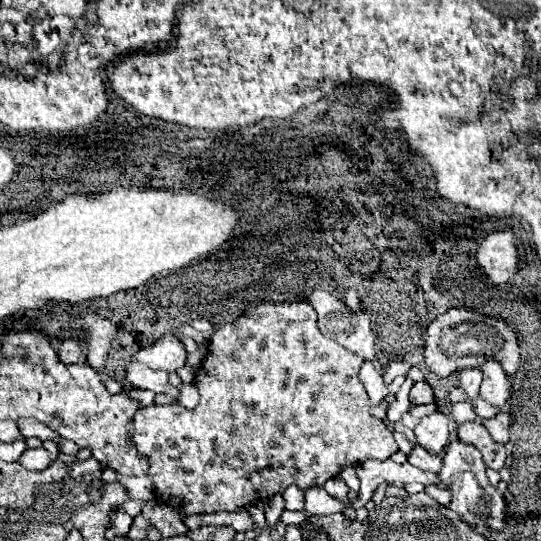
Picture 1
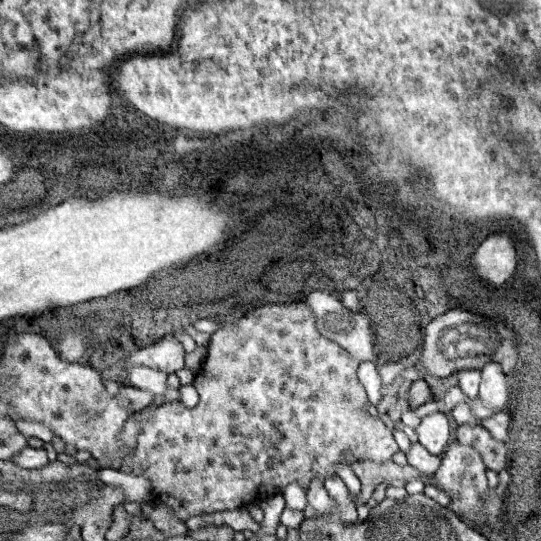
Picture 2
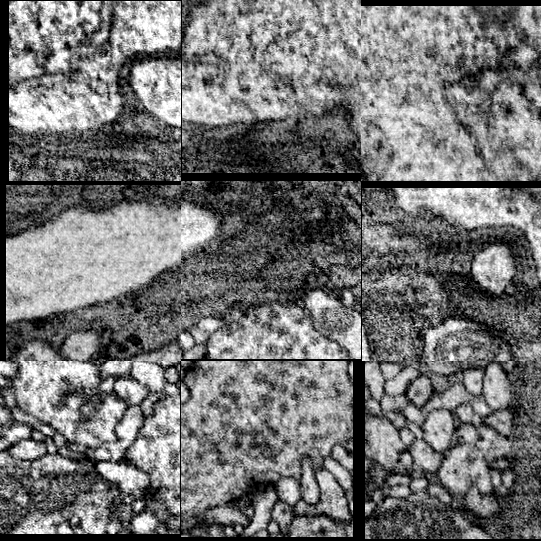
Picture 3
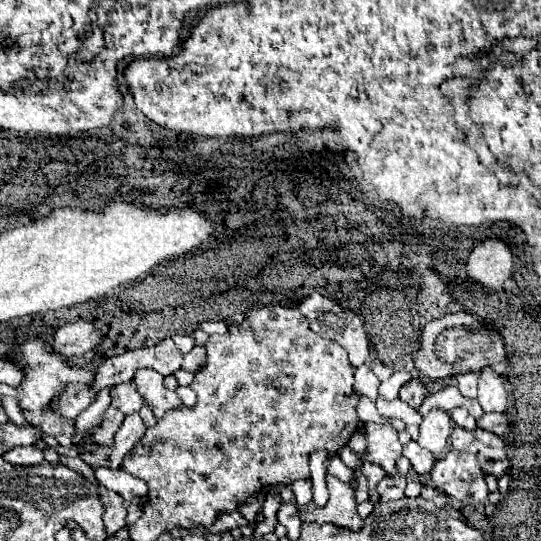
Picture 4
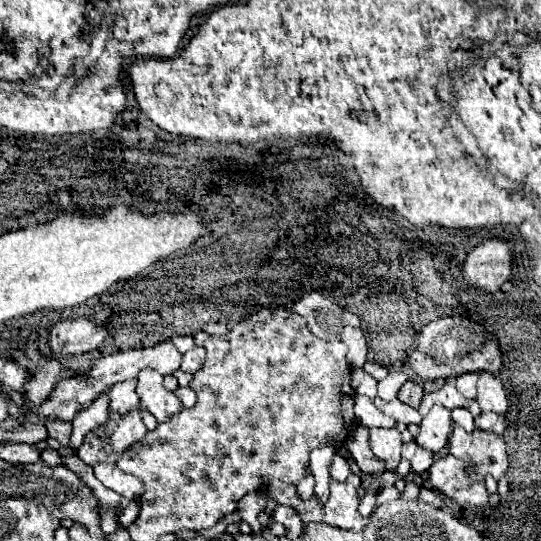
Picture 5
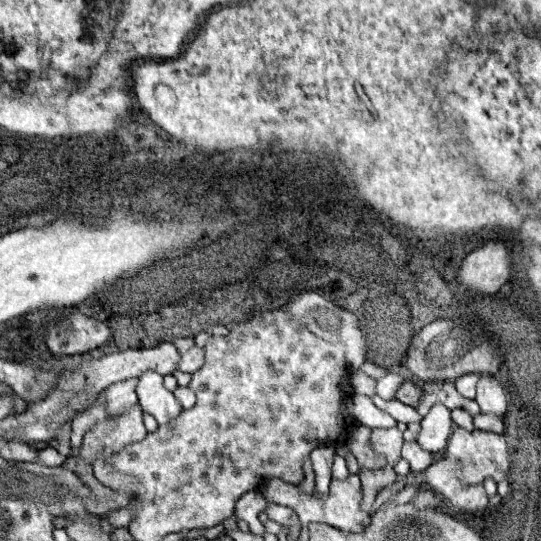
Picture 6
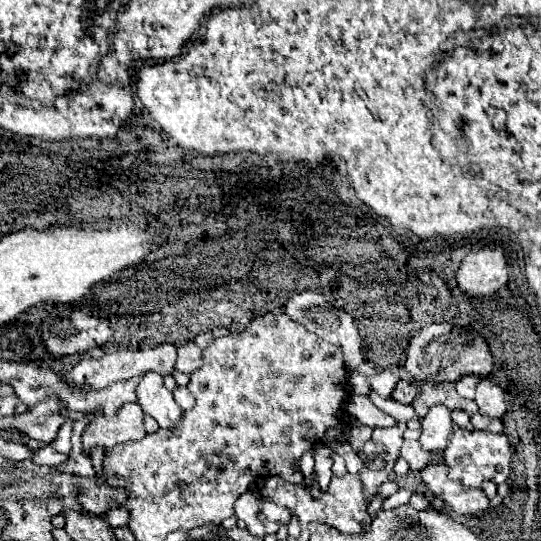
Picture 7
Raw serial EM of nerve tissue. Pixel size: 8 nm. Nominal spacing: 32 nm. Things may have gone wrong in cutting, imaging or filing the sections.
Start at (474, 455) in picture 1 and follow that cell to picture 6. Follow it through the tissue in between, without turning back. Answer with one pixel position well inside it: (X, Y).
(441, 475)

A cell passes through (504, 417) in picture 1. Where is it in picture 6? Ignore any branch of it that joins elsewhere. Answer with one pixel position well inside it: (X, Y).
(488, 423)

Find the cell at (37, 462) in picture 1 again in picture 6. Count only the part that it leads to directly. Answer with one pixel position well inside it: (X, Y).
(16, 450)

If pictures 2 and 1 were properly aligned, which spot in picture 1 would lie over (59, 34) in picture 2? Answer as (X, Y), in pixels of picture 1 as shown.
(59, 34)

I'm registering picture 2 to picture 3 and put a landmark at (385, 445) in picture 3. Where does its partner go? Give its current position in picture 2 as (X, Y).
(381, 448)

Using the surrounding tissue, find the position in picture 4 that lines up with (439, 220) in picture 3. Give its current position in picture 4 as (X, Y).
(438, 213)

